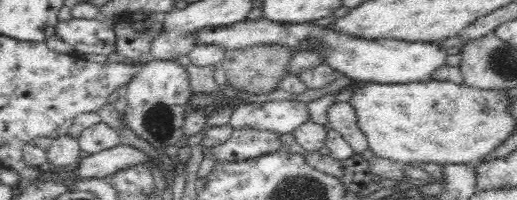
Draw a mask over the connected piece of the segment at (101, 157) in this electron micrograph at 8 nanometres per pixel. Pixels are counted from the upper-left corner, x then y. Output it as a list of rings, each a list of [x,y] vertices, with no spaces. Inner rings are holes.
[[[120,143],[92,155],[83,155],[78,161],[75,175],[80,179],[91,179],[91,177],[108,177],[120,169],[144,163],[149,165],[148,156],[139,148]]]

